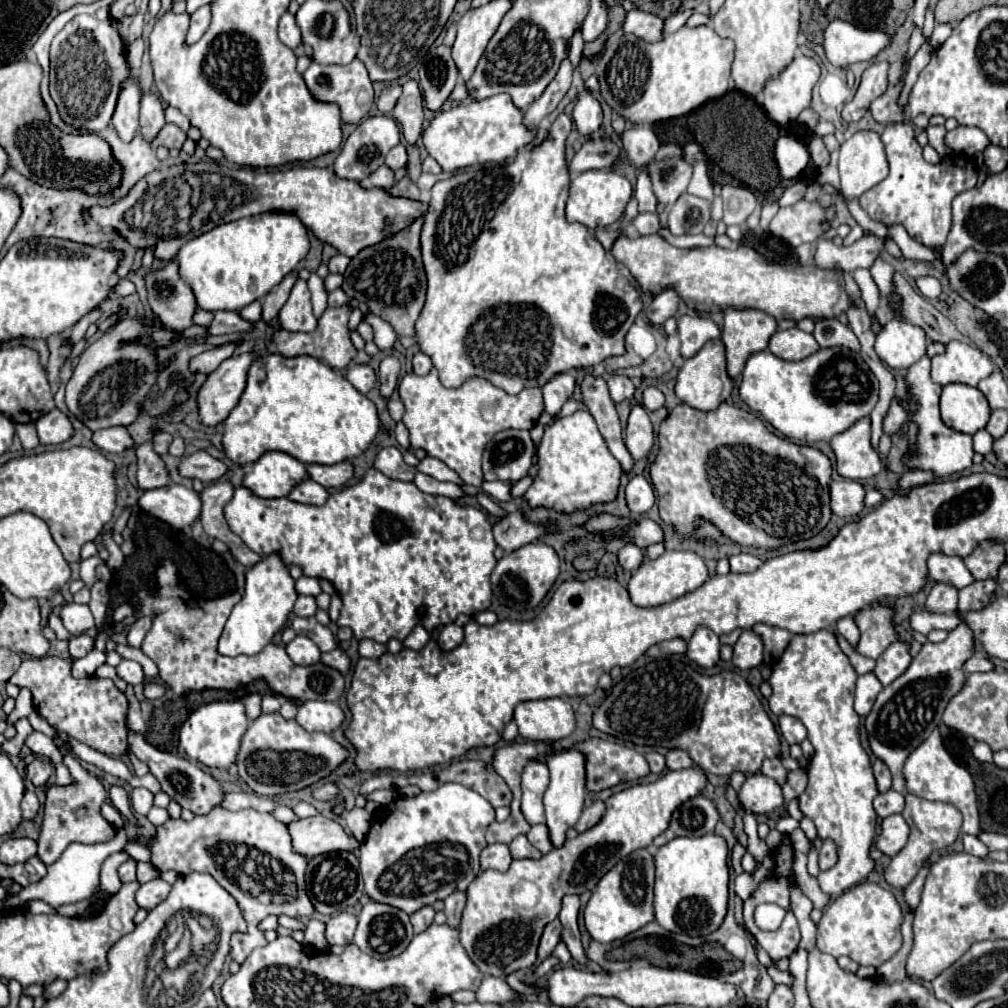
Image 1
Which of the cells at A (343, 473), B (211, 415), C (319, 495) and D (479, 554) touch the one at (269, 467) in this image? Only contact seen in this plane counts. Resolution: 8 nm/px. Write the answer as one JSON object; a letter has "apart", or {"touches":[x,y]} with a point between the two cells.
{"A":{"touches":[307,471]},"B":"apart","C":{"touches":[296,486]},"D":{"touches":[263,496]}}

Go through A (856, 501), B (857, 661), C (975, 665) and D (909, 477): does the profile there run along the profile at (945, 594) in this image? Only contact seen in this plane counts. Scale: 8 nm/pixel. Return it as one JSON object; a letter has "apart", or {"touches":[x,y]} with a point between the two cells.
{"A":"apart","B":"apart","C":"apart","D":"apart"}

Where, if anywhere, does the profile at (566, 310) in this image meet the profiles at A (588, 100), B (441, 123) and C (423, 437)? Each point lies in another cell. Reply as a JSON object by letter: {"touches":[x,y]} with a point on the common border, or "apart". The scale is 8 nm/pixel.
{"A":{"touches":[572,119]},"B":{"touches":[490,164]},"C":{"touches":[482,378]}}

